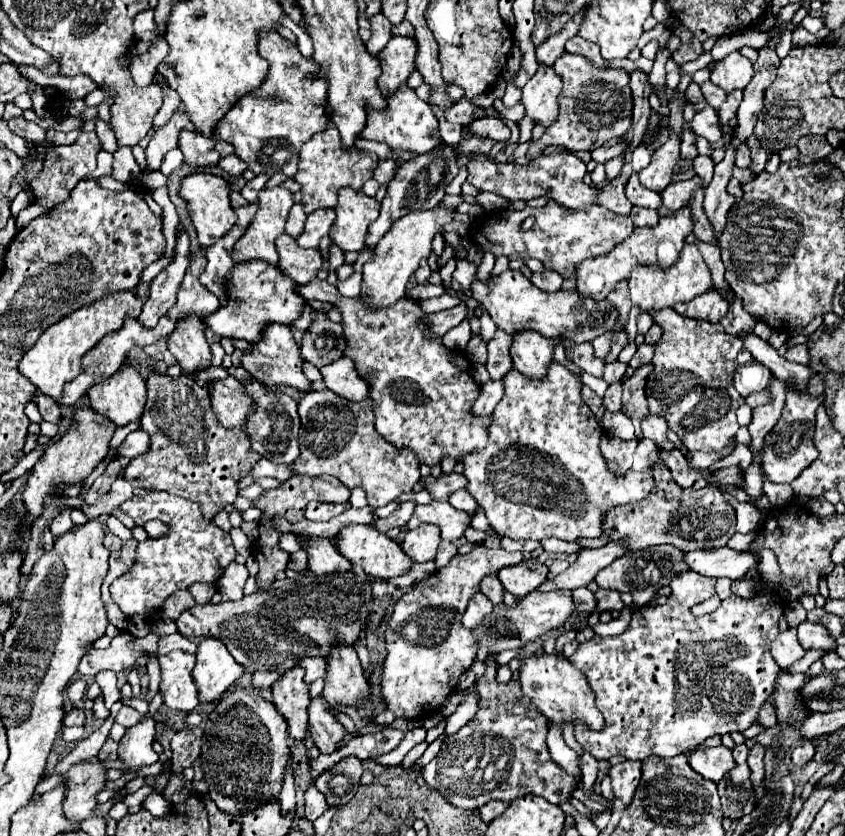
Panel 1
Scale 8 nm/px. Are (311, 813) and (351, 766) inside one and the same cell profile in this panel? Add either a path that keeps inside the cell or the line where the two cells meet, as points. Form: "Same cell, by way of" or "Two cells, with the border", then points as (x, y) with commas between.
Two cells, with the border (314, 784), (317, 787), (317, 790), (319, 790), (319, 792), (322, 792), (325, 795), (325, 798), (327, 799), (327, 802), (329, 803), (330, 807)

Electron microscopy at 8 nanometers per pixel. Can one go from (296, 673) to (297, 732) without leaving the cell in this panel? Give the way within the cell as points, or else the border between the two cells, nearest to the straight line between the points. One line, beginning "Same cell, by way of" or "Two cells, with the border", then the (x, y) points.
Same cell, by way of (297, 703)

